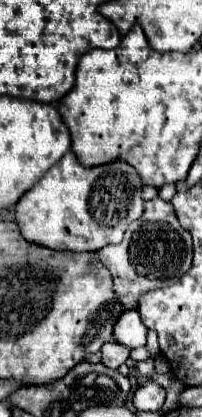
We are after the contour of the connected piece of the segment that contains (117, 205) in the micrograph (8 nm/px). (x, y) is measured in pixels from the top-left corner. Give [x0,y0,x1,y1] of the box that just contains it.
[16,152,144,252]

